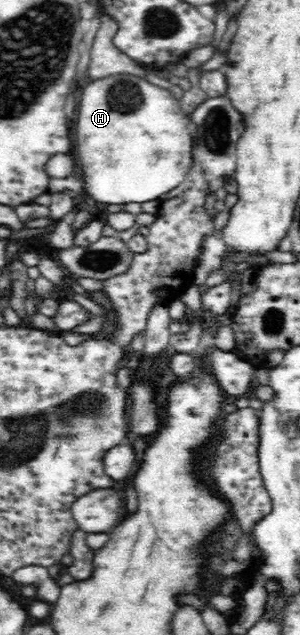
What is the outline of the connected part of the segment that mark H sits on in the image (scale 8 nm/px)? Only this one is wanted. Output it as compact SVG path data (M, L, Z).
M115 74L89 83L77 107L75 143L77 157L81 161L85 191L99 203L145 203L161 199L163 193L175 189L191 167L194 149L191 117L181 110L179 100L164 89L151 84L145 78L131 74Z

